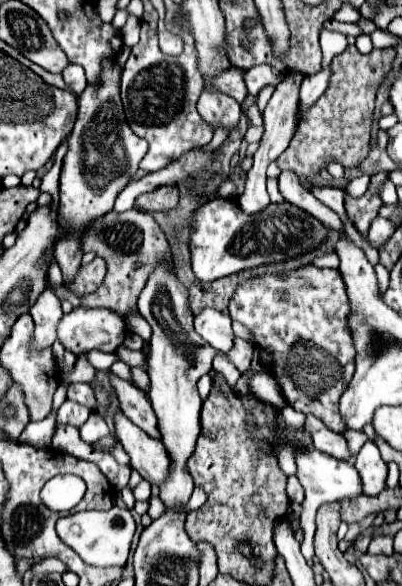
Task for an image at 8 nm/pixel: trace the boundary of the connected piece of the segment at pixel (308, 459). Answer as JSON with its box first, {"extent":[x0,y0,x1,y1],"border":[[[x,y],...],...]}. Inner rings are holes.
{"extent":[296,447,362,561],"border":[[[306,447],[296,451],[296,477],[302,483],[302,487],[306,489],[306,499],[304,499],[304,511],[300,515],[300,523],[304,527],[304,541],[302,541],[302,553],[306,555],[306,559],[310,561],[314,556],[314,517],[316,517],[316,509],[324,503],[332,503],[332,501],[340,501],[340,499],[352,499],[356,495],[362,493],[360,487],[360,475],[354,469],[354,465],[348,465],[348,461],[340,461],[340,459],[332,459],[330,455],[324,455],[320,451],[316,451],[314,447]]]}

